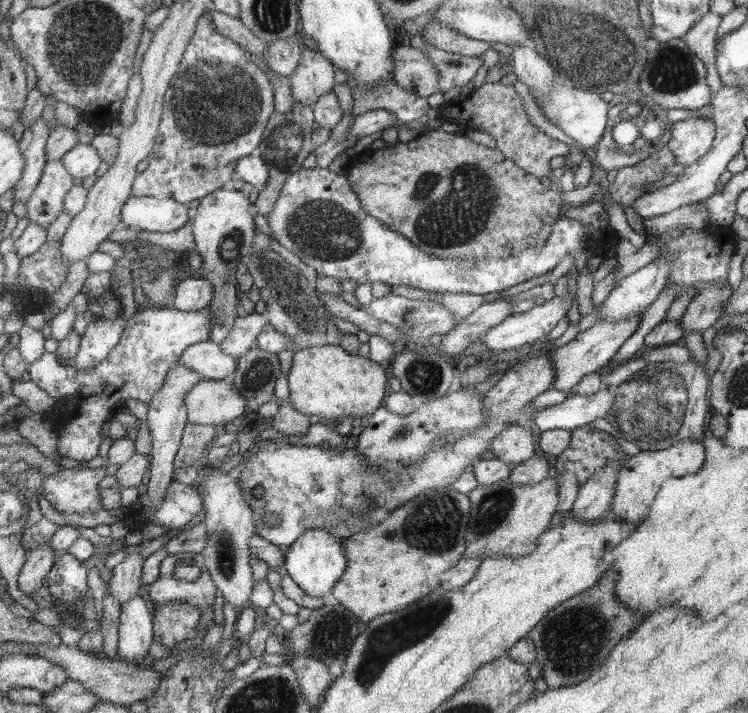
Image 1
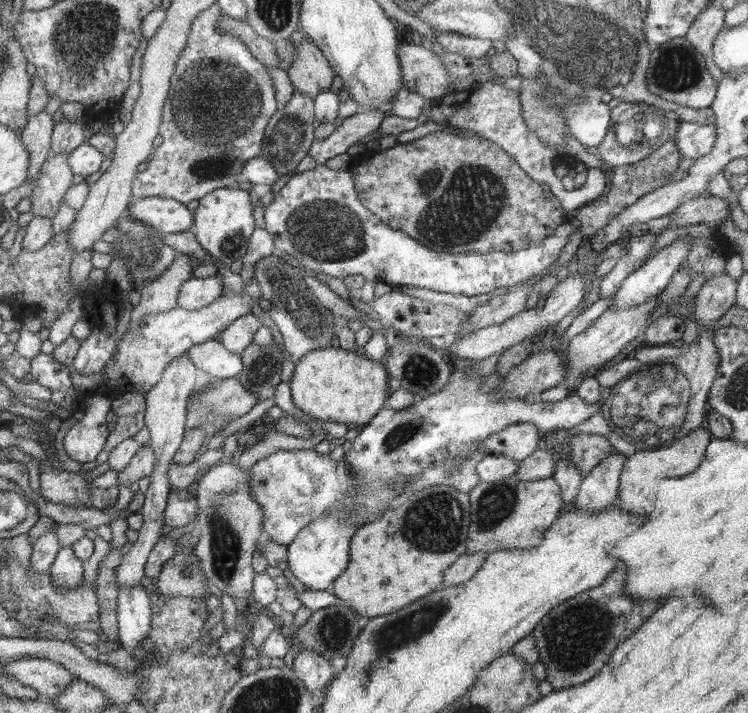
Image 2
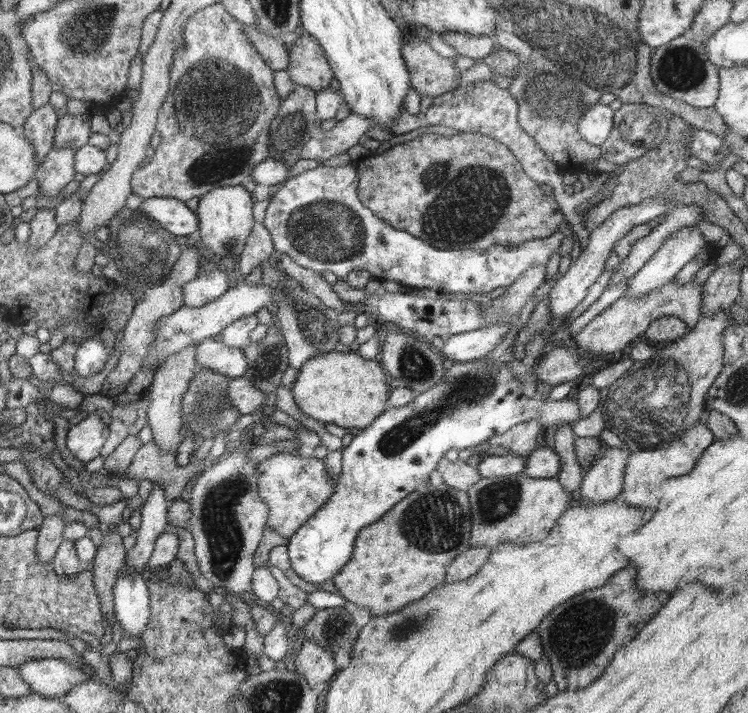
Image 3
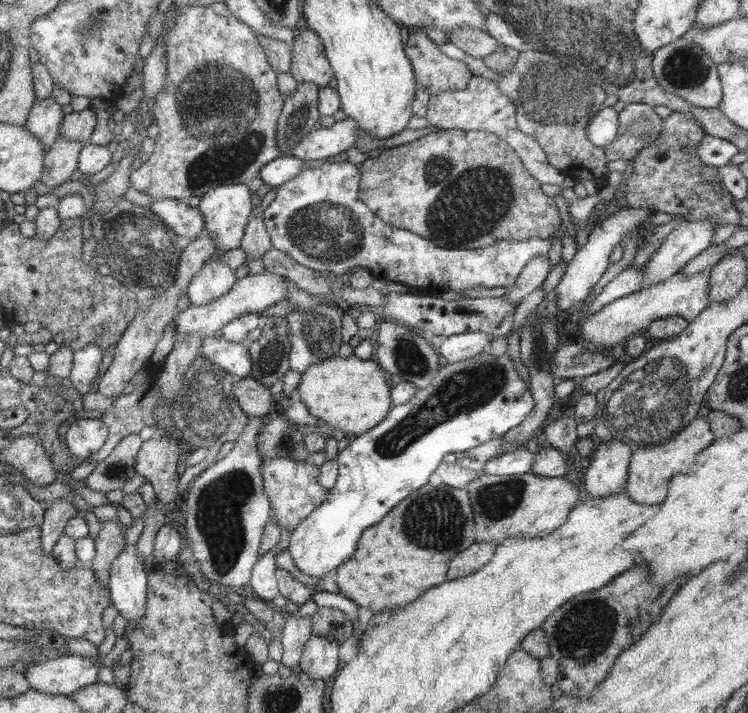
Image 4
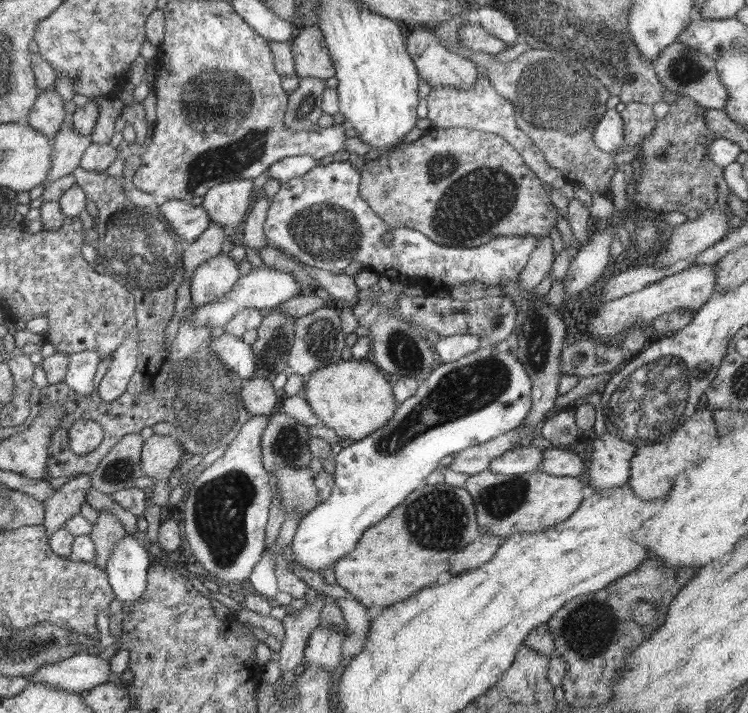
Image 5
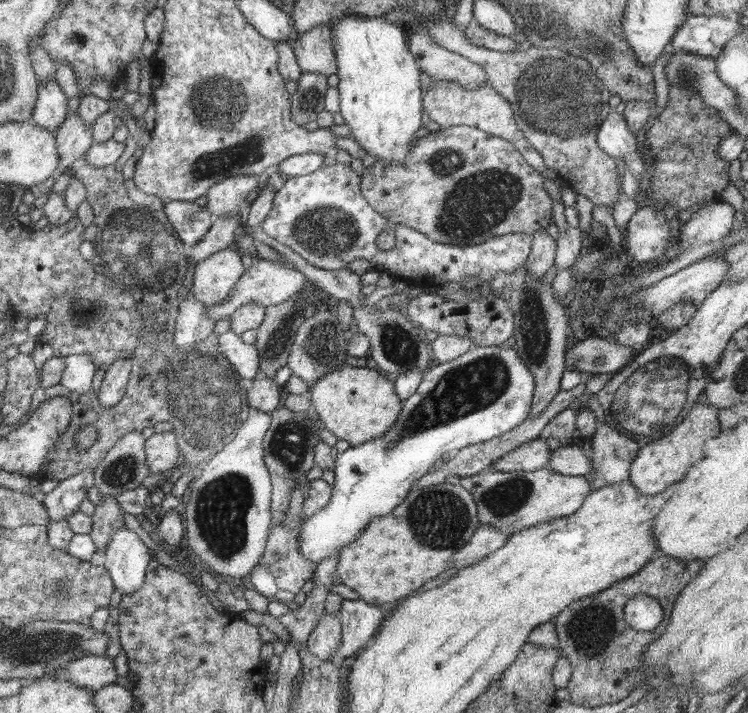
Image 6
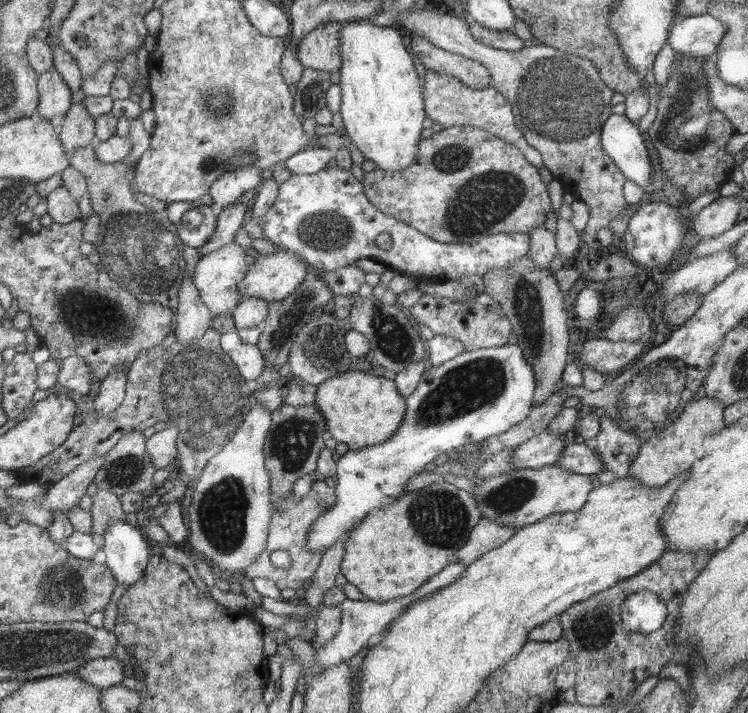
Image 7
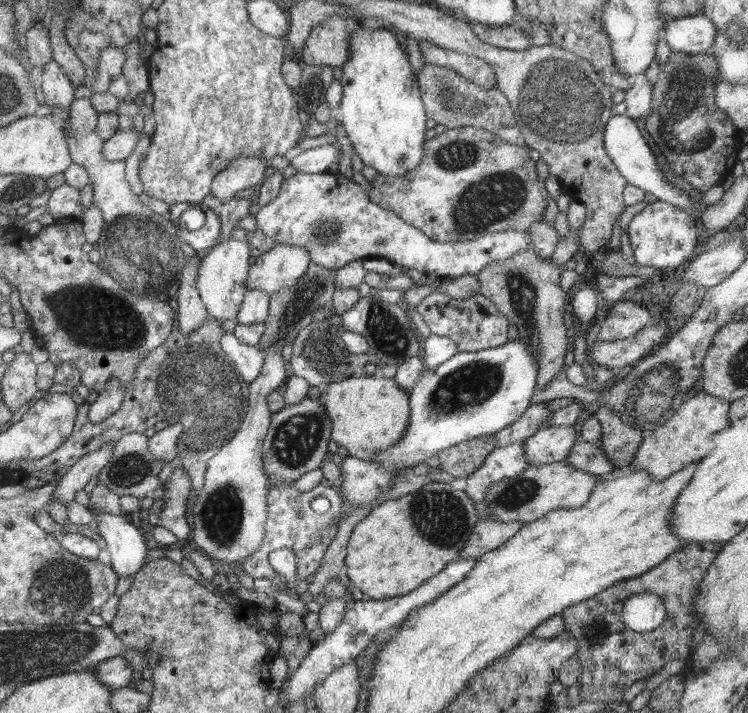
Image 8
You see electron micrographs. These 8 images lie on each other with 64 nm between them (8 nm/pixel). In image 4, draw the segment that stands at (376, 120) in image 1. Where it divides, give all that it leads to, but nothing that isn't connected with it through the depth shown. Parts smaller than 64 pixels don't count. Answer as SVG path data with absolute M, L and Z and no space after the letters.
M224 2L209 4L208 6L177 6L172 4L166 13L170 13L173 18L173 24L167 34L165 34L165 42L167 44L167 82L163 86L162 94L156 98L153 105L153 116L155 126L159 132L154 140L154 151L150 155L148 162L142 162L140 168L136 168L130 174L130 185L134 191L142 192L142 195L148 195L153 200L158 199L174 199L180 202L187 202L192 197L201 197L218 186L226 183L249 184L254 178L260 176L262 166L266 166L268 162L283 157L284 154L292 154L292 156L300 158L304 161L308 160L330 160L335 154L346 152L353 148L358 140L359 122L348 117L343 121L336 121L332 127L321 127L312 133L302 137L294 147L286 147L286 153L282 153L282 148L278 147L278 128L277 120L282 112L282 94L276 86L276 72L272 70L272 64L269 62L268 55L265 53L264 46L261 45L260 39L257 38L257 31L252 30L242 22L233 11L225 5Z

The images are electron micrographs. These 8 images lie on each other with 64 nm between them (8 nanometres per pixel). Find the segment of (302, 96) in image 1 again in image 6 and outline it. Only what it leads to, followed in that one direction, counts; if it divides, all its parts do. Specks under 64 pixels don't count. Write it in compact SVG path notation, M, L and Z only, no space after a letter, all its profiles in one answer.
M331 23L315 26L299 34L291 43L302 73L315 72L327 77L337 73Z

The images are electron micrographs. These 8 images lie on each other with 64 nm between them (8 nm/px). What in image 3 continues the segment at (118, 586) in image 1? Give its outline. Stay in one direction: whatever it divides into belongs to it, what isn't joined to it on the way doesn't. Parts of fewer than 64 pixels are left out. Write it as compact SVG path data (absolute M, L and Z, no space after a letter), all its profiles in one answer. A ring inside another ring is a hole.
M191 344L189 348L171 354L157 369L153 381L147 388L149 426L153 434L153 441L160 450L176 449L184 439L184 436L180 434L183 425L181 409L185 406L183 398L192 387L195 373L199 368L195 359L196 345ZM153 483L153 489L144 505L141 506L141 524L136 536L136 544L128 550L125 556L125 564L142 574L147 574L147 564L155 547L157 538L166 530L167 510L171 500L165 495L164 489Z

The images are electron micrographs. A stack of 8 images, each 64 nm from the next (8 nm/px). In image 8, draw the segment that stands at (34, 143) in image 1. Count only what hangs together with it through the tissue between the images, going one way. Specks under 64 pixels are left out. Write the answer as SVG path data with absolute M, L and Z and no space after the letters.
M50 59L50 62L43 66L38 75L39 86L46 104L69 108L74 102L76 87L70 82L62 67L54 59Z

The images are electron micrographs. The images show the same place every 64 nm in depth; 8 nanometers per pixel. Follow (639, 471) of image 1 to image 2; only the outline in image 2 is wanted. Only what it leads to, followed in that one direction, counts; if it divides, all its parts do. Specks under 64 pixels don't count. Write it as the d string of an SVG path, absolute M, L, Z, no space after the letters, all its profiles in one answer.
M702 427L693 430L688 436L680 440L675 439L670 447L640 449L626 457L620 473L617 507L634 516L645 516L652 513L657 502L657 489L660 488L660 482L665 478L685 477L699 468L712 436L712 432Z

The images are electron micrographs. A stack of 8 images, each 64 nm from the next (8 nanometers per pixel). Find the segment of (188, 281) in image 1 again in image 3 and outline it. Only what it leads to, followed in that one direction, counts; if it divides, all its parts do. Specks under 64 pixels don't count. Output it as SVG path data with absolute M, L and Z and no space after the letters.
M219 268L212 272L200 272L198 277L184 284L183 306L200 308L220 298L228 290L230 290L229 279Z

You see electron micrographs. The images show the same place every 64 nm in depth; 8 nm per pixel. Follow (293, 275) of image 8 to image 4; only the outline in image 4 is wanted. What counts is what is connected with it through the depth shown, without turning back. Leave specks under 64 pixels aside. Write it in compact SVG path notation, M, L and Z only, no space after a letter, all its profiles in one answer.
M264 272L264 274L250 276L237 280L233 288L215 301L204 306L189 305L185 310L176 315L174 324L176 325L175 340L185 340L188 334L204 334L206 337L214 336L220 332L229 322L234 321L243 314L260 313L268 309L269 306L280 302L285 298L288 290L288 279L280 275Z

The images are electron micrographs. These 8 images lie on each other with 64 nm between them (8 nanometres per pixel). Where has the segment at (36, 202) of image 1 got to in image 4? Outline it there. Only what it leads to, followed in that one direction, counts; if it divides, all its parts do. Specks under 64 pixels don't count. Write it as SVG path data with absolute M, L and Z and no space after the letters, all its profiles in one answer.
M58 138L45 156L45 169L42 170L42 184L56 188L70 181L70 177L77 171L80 150L86 146L82 141L68 141Z

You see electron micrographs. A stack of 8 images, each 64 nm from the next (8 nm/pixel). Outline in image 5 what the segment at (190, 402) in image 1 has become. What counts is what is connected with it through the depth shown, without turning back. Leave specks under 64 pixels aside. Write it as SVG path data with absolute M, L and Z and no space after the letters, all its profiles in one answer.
M256 376L245 380L241 390L242 400L250 414L272 415L281 408L282 393L272 387L272 382Z

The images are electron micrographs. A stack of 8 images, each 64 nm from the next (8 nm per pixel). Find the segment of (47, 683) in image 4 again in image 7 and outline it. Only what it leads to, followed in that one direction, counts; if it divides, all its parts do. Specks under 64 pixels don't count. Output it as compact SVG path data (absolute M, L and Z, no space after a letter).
M116 657L96 658L80 665L74 672L86 683L102 690L122 686L126 677L123 666Z

